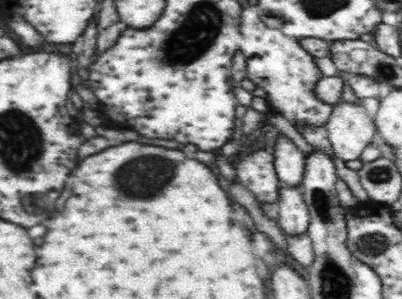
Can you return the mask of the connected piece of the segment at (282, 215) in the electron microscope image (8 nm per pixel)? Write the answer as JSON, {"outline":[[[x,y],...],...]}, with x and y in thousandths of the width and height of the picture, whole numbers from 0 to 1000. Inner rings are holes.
{"outline":[[[694,615],[687,689],[692,753],[714,796],[744,796],[766,773],[774,722],[746,619]]]}

